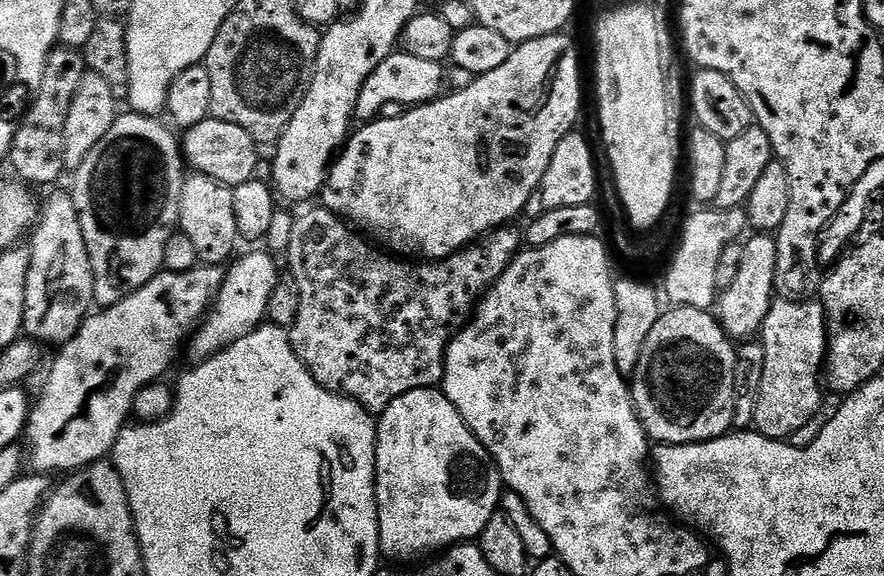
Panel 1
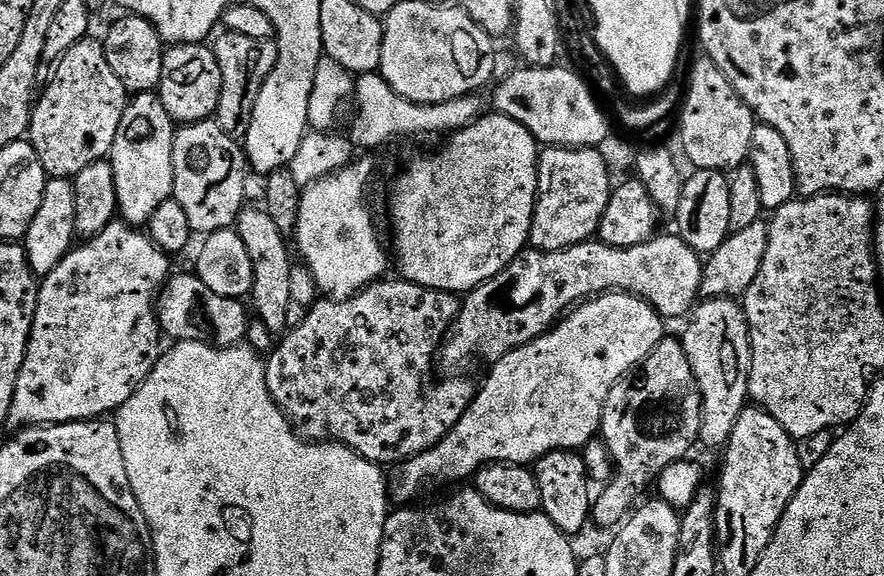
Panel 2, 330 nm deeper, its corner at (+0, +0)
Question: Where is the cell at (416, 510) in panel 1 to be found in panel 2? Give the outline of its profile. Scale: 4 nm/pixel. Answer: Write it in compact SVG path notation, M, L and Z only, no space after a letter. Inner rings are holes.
M605 292L602 296L597 296L593 299L584 301L583 304L572 309L553 326L550 331L538 337L537 340L532 340L529 344L524 344L521 348L515 348L513 352L505 354L501 360L495 361L491 365L492 368L488 372L488 377L485 378L484 384L479 385L478 393L471 406L466 410L466 414L462 414L462 418L450 430L450 434L446 434L446 438L442 438L442 442L435 444L430 450L426 450L417 456L411 456L409 460L405 460L403 464L395 469L396 477L391 477L390 480L390 500L396 506L408 506L413 503L412 500L419 492L424 492L427 488L432 488L435 484L456 484L468 482L475 477L480 469L488 464L522 464L525 466L535 465L536 461L541 460L546 454L551 452L559 452L561 450L584 450L584 447L591 442L592 439L597 439L600 432L600 423L604 417L604 407L606 406L606 398L610 394L610 390L615 384L620 383L629 375L628 371L639 369L644 363L644 359L660 345L660 341L665 339L664 332L665 321L662 319L659 312L655 308L651 308L646 301L638 296L632 296L628 292Z

